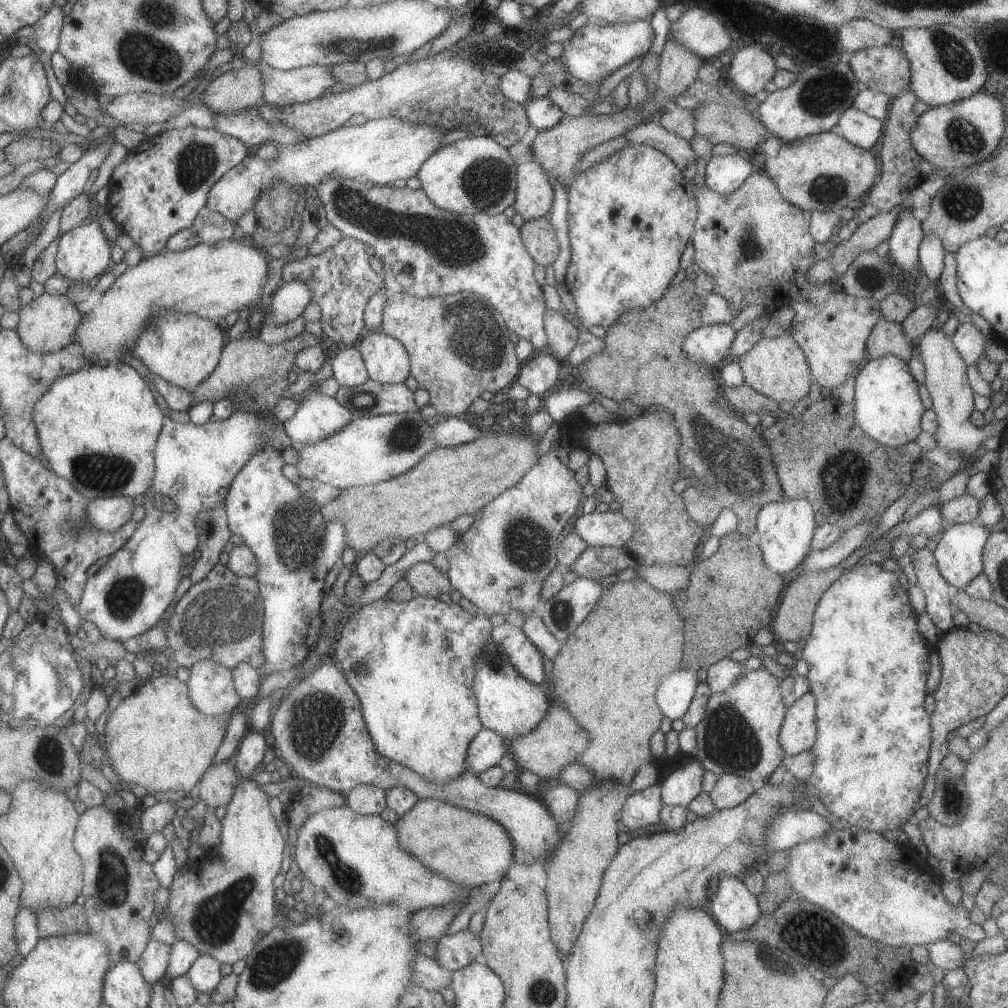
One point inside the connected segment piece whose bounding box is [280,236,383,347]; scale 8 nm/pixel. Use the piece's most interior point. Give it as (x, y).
(341, 281)

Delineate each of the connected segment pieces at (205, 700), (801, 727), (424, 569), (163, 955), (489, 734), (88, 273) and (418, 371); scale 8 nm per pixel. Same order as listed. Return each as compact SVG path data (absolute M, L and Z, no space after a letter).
M211 659L194 662L186 680L192 705L206 715L232 713L241 697L233 686L231 669Z
M807 691L794 699L786 709L784 721L778 732L778 741L785 754L808 751L816 739L816 698Z
M431 561L414 564L407 572L408 580L415 596L437 597L453 590L445 573L437 570Z
M151 937L137 962L141 976L150 986L164 977L170 959L170 945Z
M482 728L467 747L466 763L468 770L479 774L492 766L497 765L501 756L508 752L507 741L495 731Z
M95 205L97 209L96 220L83 224L62 233L58 236L58 250L55 256L56 273L62 278L67 279L71 283L93 283L93 281L111 267L110 252L112 246L109 245L109 240L105 238L101 226L99 226L99 216L105 214L106 207Z
M470 291L455 292L443 297L417 297L390 292L383 304L380 329L405 348L410 375L417 382L418 388L429 393L429 403L442 417L458 417L467 412L470 404L484 391L495 394L505 390L520 370L514 344L509 340L512 333L503 318L485 298Z

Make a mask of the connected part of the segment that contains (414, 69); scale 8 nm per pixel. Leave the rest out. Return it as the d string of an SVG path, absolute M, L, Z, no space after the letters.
M453 46L449 49L427 56L417 62L403 63L393 72L351 87L337 94L327 94L317 99L276 107L260 104L255 110L265 118L265 122L279 122L295 132L317 138L341 127L351 116L363 115L366 120L393 116L413 124L435 124L443 130L469 131L475 137L489 136L508 149L521 141L530 127L524 107L503 98L499 92L500 78L487 74L481 66L464 53L457 54Z

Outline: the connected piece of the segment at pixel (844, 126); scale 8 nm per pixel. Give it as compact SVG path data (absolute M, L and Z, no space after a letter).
M854 107L845 110L836 124L841 136L863 150L869 150L882 132L882 122Z

